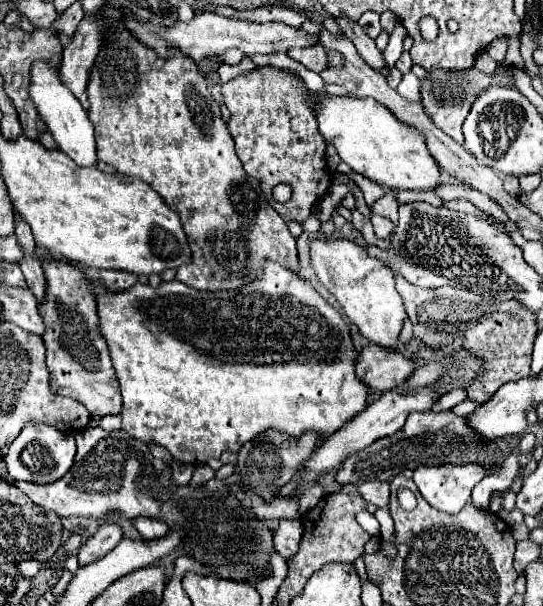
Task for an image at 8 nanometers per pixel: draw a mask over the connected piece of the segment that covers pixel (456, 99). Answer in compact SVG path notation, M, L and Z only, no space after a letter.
M475 67L465 71L465 73L451 73L451 71L435 71L433 75L429 73L427 77L429 81L421 83L421 95L423 95L423 107L429 113L429 117L435 121L435 125L447 133L449 137L453 137L457 143L463 143L463 133L461 133L461 125L469 113L469 107L473 105L473 101L477 99L477 95L489 87L489 85L511 85L511 79L505 73L495 73L495 75L485 75L481 71L477 71Z

